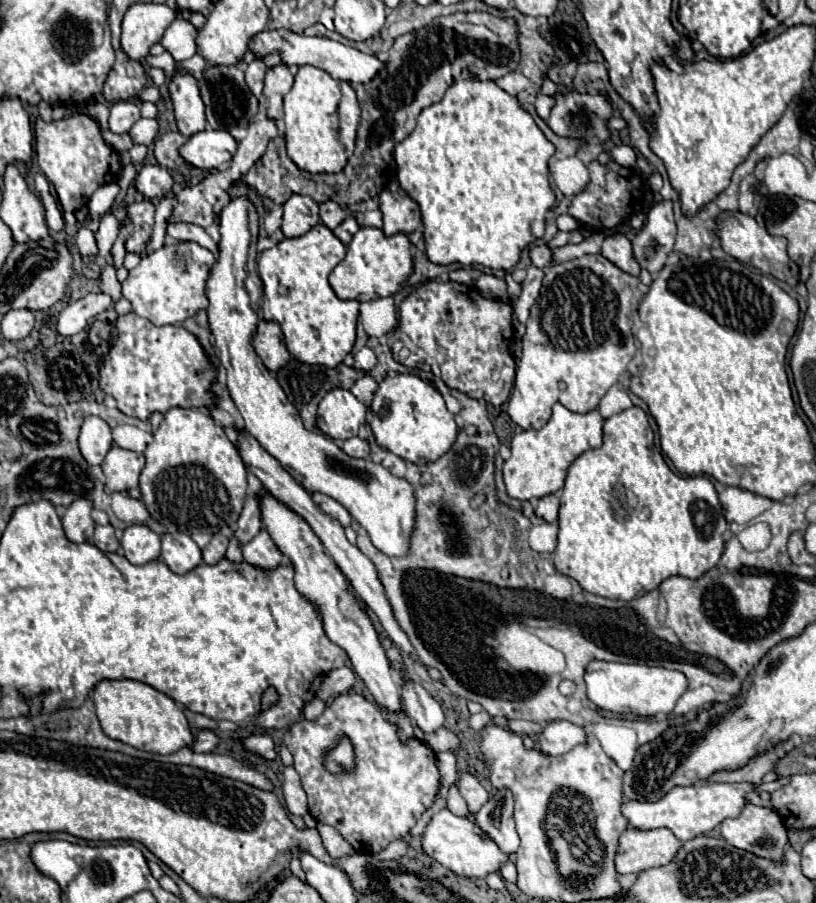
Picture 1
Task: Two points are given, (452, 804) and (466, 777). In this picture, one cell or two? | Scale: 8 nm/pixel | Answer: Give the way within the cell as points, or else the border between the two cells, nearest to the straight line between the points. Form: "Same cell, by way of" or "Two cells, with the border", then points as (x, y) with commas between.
Two cells, with the border (457, 783), (457, 785), (459, 786), (460, 794), (462, 795), (462, 798), (464, 798), (464, 800), (466, 801), (468, 810), (471, 812), (471, 816)

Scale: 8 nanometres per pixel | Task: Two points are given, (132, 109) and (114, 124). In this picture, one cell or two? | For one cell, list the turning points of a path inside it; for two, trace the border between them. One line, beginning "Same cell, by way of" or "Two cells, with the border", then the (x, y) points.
Same cell, by way of (114, 118)

